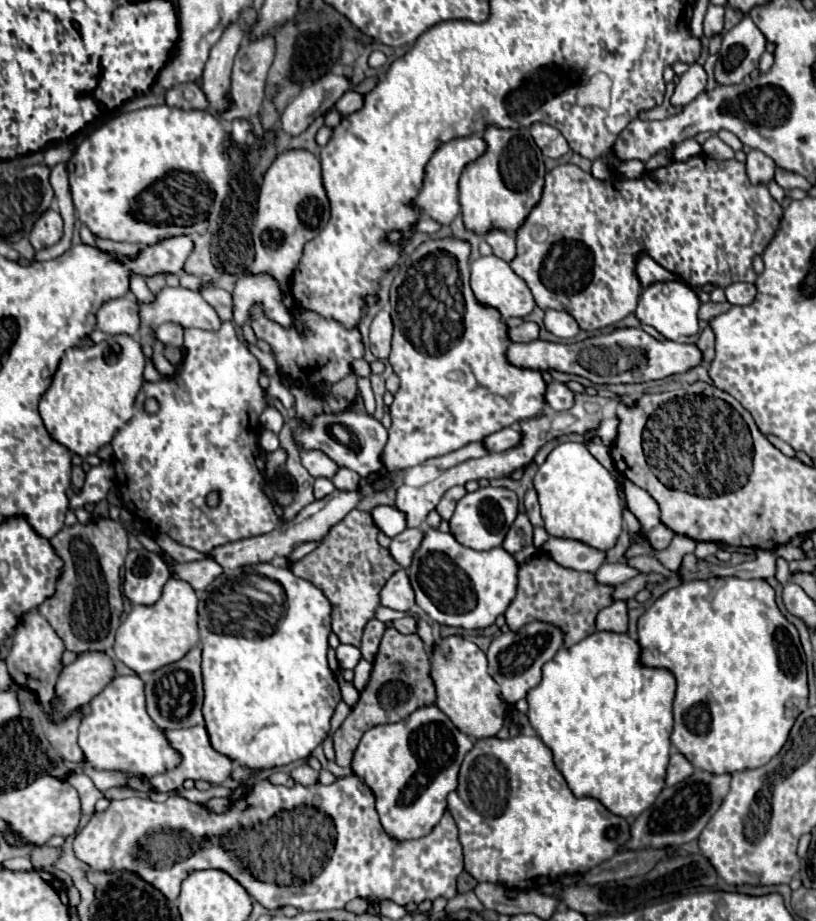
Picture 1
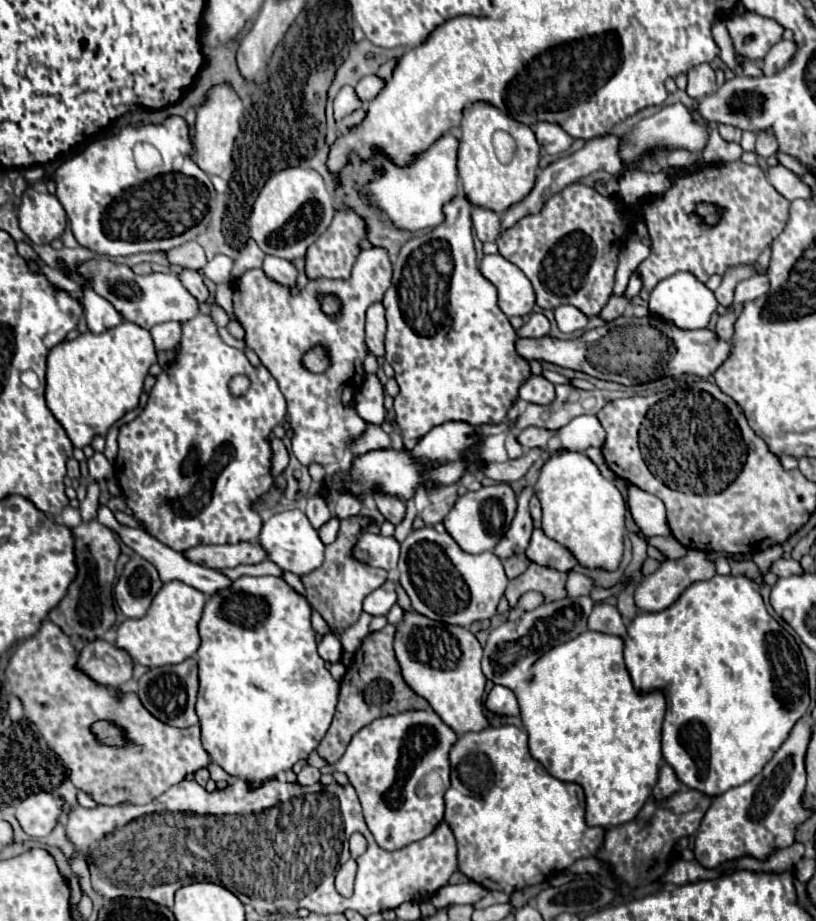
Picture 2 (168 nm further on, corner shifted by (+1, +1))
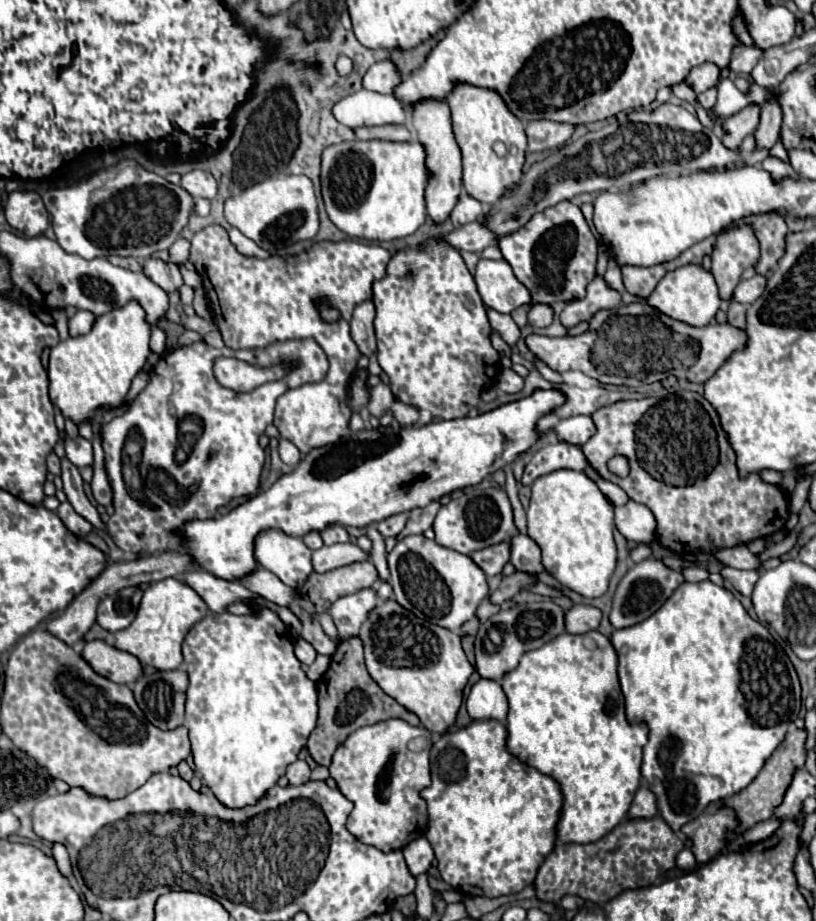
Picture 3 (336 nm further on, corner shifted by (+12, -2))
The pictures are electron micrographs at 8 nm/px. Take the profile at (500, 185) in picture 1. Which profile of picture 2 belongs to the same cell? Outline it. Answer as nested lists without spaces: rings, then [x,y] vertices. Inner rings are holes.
[[[477,102],[463,112],[463,122],[461,122],[461,146],[459,146],[459,178],[463,184],[463,194],[469,198],[473,206],[489,206],[489,210],[503,214],[509,210],[509,206],[521,202],[533,188],[533,178],[537,176],[539,168],[539,144],[535,140],[535,134],[529,126],[501,114],[495,106]],[[495,130],[505,130],[509,132],[515,142],[517,142],[517,152],[513,154],[511,162],[501,164],[495,148],[493,148],[493,134]]]

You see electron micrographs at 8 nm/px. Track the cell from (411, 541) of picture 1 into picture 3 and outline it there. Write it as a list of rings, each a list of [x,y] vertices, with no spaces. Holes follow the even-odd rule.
[[[338,543],[330,547],[322,547],[312,553],[312,565],[316,573],[326,573],[342,565],[350,565],[354,561],[364,561],[368,555],[354,543]]]

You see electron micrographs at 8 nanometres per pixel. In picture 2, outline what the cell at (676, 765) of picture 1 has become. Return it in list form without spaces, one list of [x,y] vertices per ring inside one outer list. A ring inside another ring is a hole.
[[[669,764],[661,766],[659,772],[659,782],[653,788],[653,798],[655,800],[665,800],[667,796],[671,796],[673,792],[679,792],[683,786],[681,782],[677,782],[677,774],[673,774],[673,768]]]

